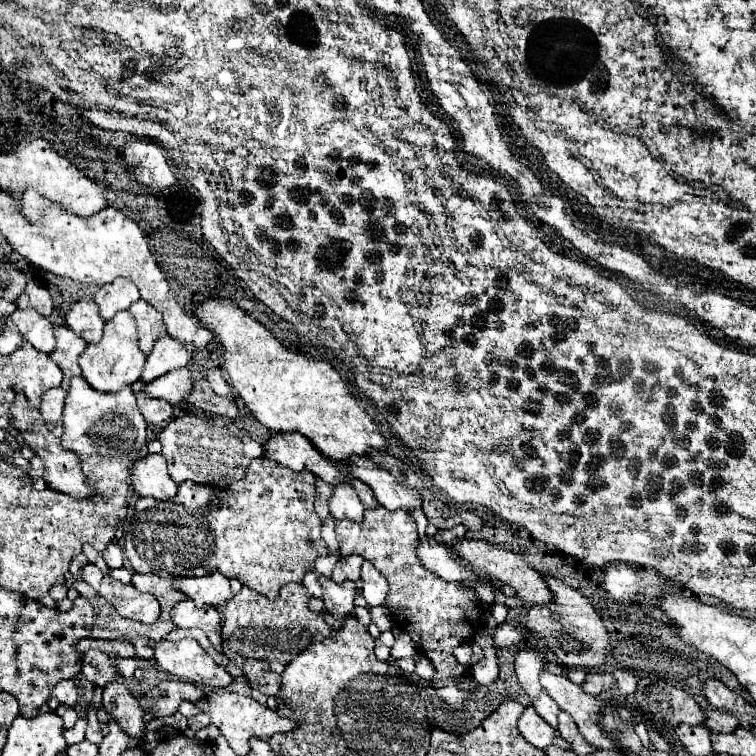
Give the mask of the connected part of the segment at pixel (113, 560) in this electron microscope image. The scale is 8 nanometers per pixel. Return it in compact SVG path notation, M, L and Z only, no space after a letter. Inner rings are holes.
M110 541L108 543L108 547L102 551L102 557L104 557L104 561L106 561L106 565L108 567L122 567L122 547L116 543L116 541Z

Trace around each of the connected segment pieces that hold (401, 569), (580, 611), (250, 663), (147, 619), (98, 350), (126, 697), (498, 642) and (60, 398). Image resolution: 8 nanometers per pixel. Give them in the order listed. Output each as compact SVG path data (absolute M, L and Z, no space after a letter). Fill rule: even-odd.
M378 505L376 509L368 509L360 523L336 521L336 535L340 541L340 555L346 557L356 553L368 559L386 577L390 587L386 607L390 609L396 625L412 637L416 649L428 657L436 669L430 685L436 689L436 695L444 701L446 709L464 711L470 691L462 691L460 683L472 679L472 675L468 675L468 667L456 661L452 649L472 643L472 637L482 625L482 611L486 611L486 607L476 599L476 591L460 583L444 581L420 565L416 557L416 521L404 509L388 511Z
M544 575L544 581L552 591L552 601L546 605L532 605L528 609L530 621L526 621L526 629L542 637L546 641L546 647L556 653L560 663L564 663L566 667L602 667L610 633L604 629L598 613L580 591L564 585L560 579Z
M288 583L280 589L280 595L274 601L248 587L242 587L242 591L226 603L222 653L244 671L250 687L258 689L266 697L278 693L280 673L298 653L304 651L304 647L308 647L310 635L322 633L326 637L332 631L322 615L308 609L310 597L312 595L308 595L302 585Z
M90 563L82 567L80 573L82 573L82 579L98 595L108 599L122 617L136 619L142 623L154 623L160 617L160 605L154 595L138 591L134 585L124 585Z
M120 311L104 325L104 337L88 345L86 351L80 355L80 367L82 377L90 383L96 391L118 391L126 385L132 385L140 379L142 369L146 363L146 355L138 347L138 333L136 333L136 321L132 319L130 311Z
M120 675L118 681L104 687L104 709L114 717L114 721L120 725L120 729L130 739L144 739L144 711L138 705L138 699L130 695L130 691L124 685L124 677Z
M498 625L492 633L492 639L494 639L494 645L496 647L516 647L518 641L522 641L524 637L524 631L520 629L520 625Z
M62 387L48 389L48 391L42 395L42 405L40 405L42 419L44 419L46 427L48 427L56 437L60 437L60 435L64 433L64 427L62 427L64 399L66 399L66 391L64 391Z

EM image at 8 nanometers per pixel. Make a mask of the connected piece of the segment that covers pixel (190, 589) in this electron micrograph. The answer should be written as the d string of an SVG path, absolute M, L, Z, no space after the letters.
M210 573L204 577L176 577L172 579L172 587L186 593L196 603L196 607L214 607L232 597L230 583L220 573Z

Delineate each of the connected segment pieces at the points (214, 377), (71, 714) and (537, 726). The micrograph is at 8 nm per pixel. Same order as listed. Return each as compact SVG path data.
M218 367L208 369L208 371L206 371L206 379L208 379L208 383L210 383L210 387L212 387L212 391L214 391L216 395L222 395L222 397L230 397L230 399L232 399L232 389L230 389L230 385L222 379Z
M60 705L58 709L56 709L56 713L64 719L64 729L70 729L70 727L74 727L74 723L78 721L78 715L76 715L76 711L72 709L72 707L66 707L66 705Z
M534 707L524 709L524 713L518 719L518 731L528 743L532 743L538 749L546 749L548 745L568 749L568 743L562 737L558 737L558 731L554 727L548 727L548 723L544 723L540 715L536 715Z

